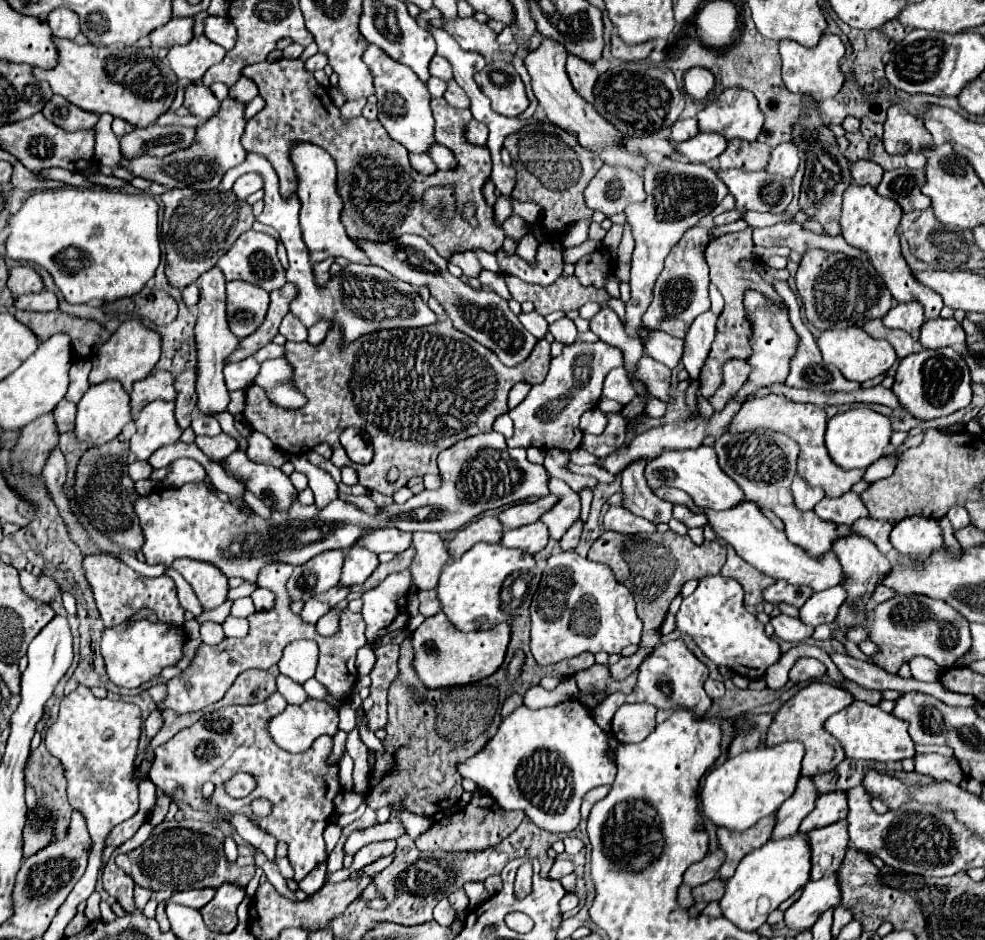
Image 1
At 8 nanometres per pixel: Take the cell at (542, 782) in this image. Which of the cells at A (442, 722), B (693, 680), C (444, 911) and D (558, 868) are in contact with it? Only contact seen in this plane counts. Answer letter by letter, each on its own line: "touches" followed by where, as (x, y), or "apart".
A: touches (477, 751)
B: touches (596, 722)
C: apart
D: apart

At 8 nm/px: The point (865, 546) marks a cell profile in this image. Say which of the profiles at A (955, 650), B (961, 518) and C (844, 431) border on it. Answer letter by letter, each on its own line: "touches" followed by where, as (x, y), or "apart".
A: touches (866, 615)
B: apart
C: apart

